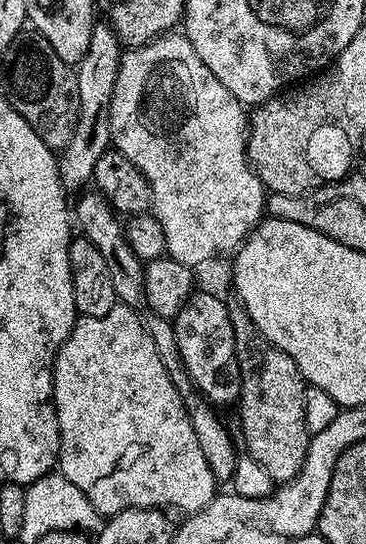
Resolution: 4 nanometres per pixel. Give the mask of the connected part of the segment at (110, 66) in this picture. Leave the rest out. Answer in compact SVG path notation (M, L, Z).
M95 23L92 40L88 42L88 50L84 54L84 58L76 65L78 93L80 94L80 110L78 111L76 130L58 156L58 173L62 179L62 187L67 190L85 189L93 181L94 167L100 154L104 154L111 147L110 103L123 51L123 45L109 23Z

